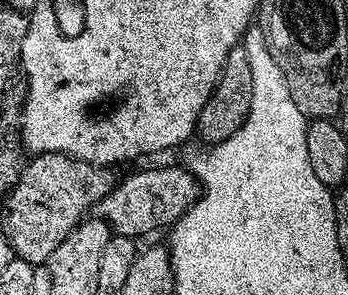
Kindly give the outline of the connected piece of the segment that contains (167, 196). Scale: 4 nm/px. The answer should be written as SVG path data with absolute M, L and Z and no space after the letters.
M161 166L158 170L141 170L123 182L118 181L113 191L102 202L97 203L95 210L104 218L114 235L141 240L144 234L172 227L174 222L189 211L198 197L199 183L188 169Z

